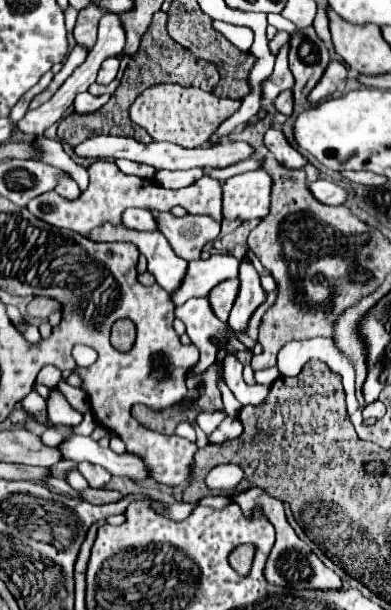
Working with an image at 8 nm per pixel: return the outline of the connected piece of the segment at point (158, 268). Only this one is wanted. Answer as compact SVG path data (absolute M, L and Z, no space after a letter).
M125 226L121 228L101 228L89 236L97 242L133 242L141 254L149 260L149 272L155 276L157 284L171 296L181 288L187 272L187 262L179 258L161 232L133 232Z

